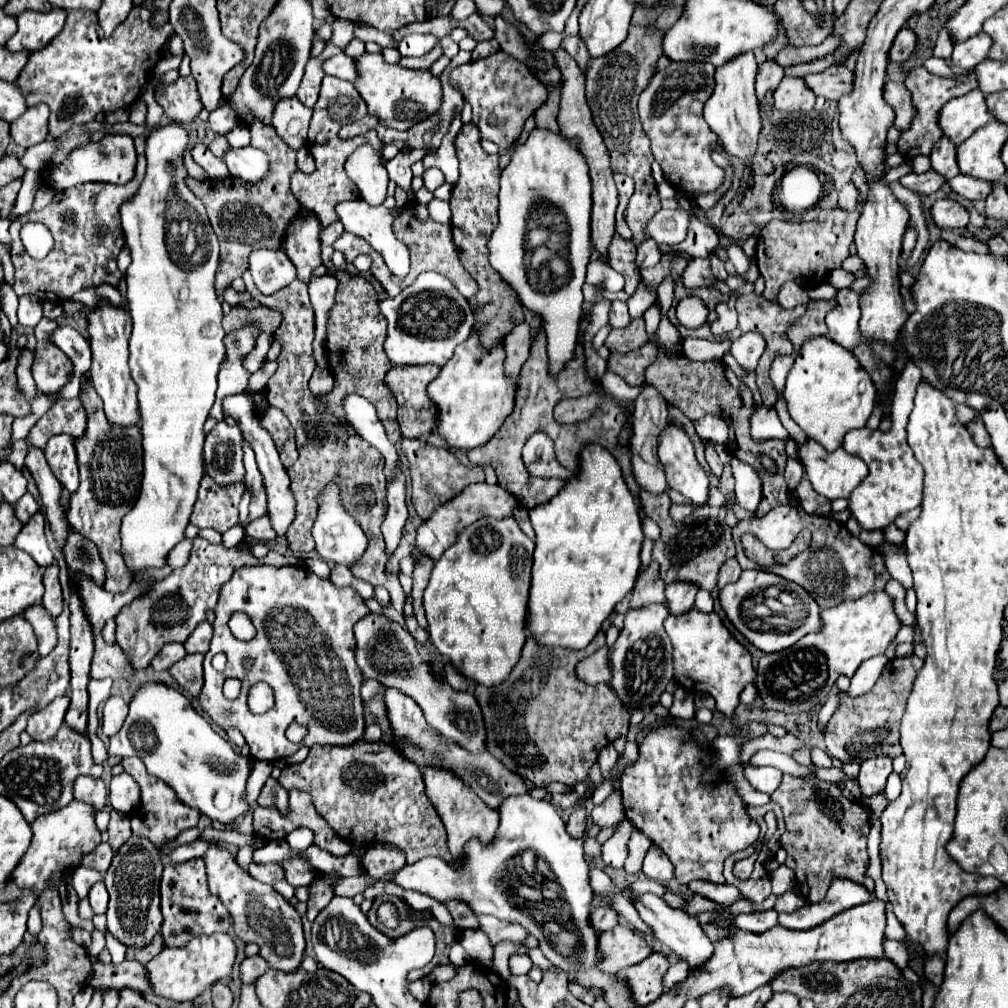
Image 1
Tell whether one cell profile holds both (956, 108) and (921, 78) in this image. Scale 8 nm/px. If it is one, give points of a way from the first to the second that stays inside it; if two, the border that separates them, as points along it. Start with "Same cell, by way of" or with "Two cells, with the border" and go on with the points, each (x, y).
Two cells, with the border (944, 136), (940, 124), (940, 114), (944, 106), (951, 99), (965, 95), (970, 90), (973, 91), (973, 89), (978, 88)

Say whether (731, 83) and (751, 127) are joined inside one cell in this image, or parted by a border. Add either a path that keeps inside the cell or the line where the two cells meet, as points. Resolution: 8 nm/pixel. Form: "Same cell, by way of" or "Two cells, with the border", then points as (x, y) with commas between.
Same cell, by way of (740, 106)

